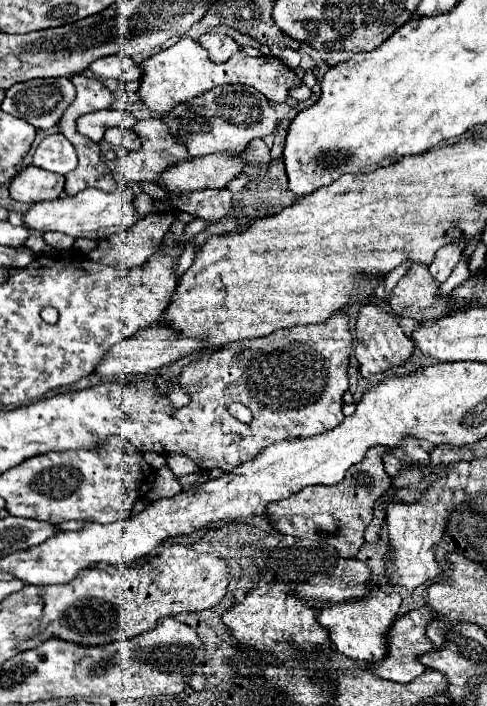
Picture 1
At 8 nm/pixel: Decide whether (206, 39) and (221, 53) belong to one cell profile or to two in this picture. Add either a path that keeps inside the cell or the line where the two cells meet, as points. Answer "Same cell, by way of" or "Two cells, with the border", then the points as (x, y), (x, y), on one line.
Same cell, by way of (213, 47)

